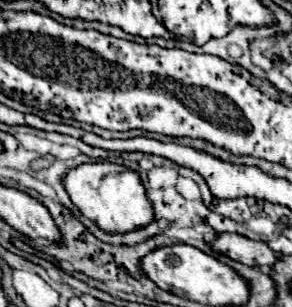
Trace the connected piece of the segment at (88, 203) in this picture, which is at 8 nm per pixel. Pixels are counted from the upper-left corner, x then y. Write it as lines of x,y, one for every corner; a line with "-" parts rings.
86,163
70,169
64,187
72,203
84,217
94,221
106,233
130,233
152,223
154,209
146,195
146,187
136,171
116,163

